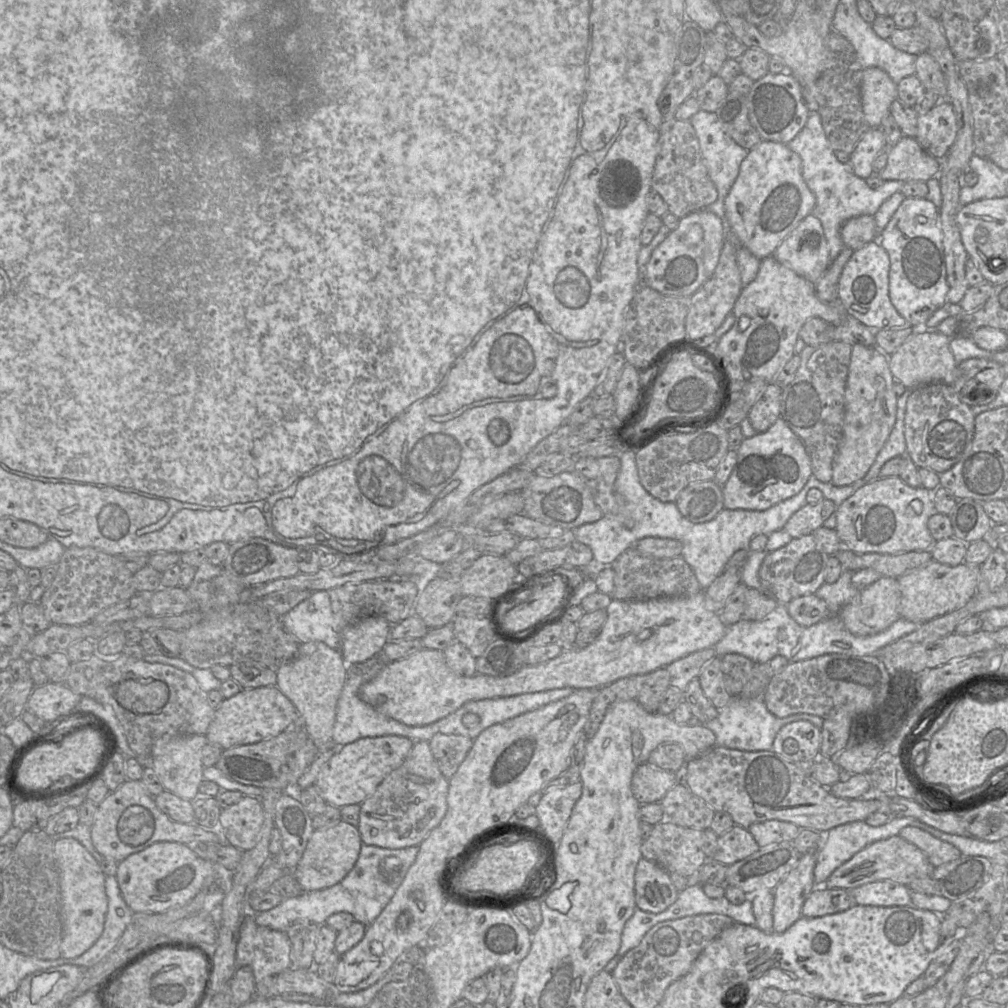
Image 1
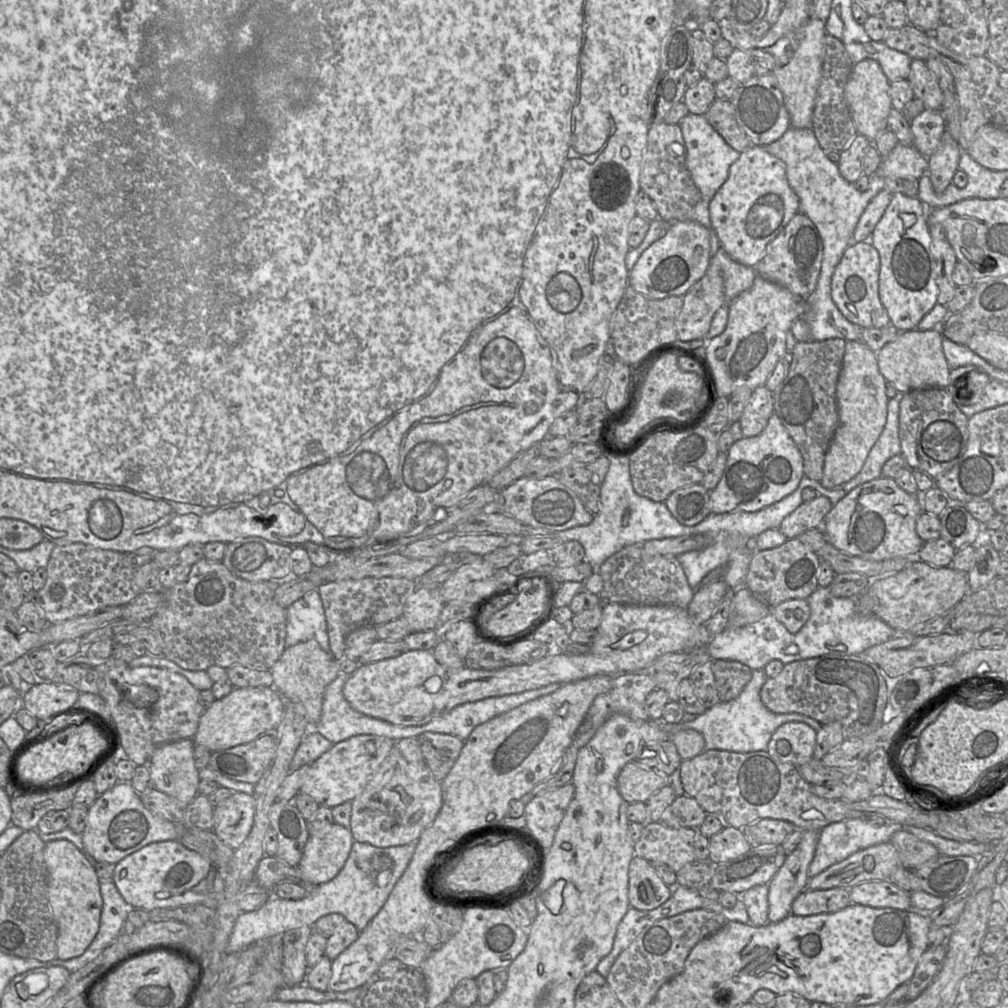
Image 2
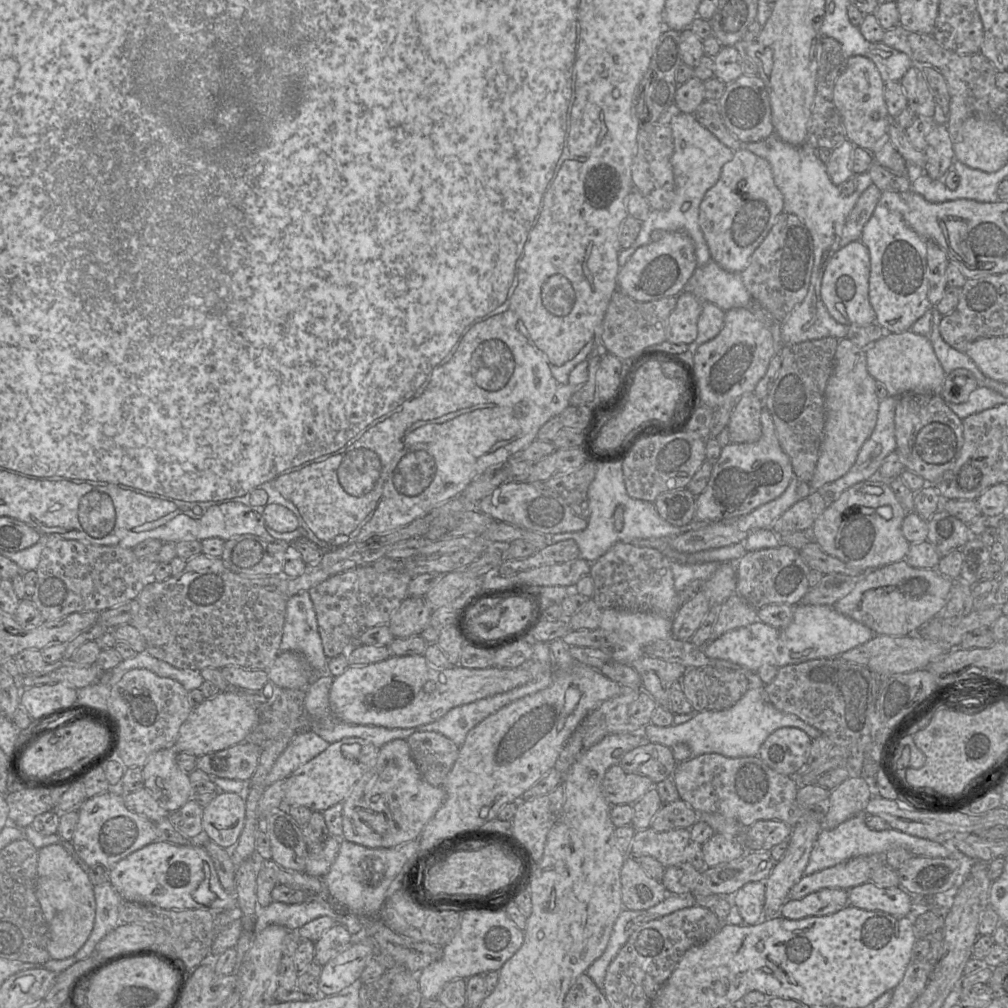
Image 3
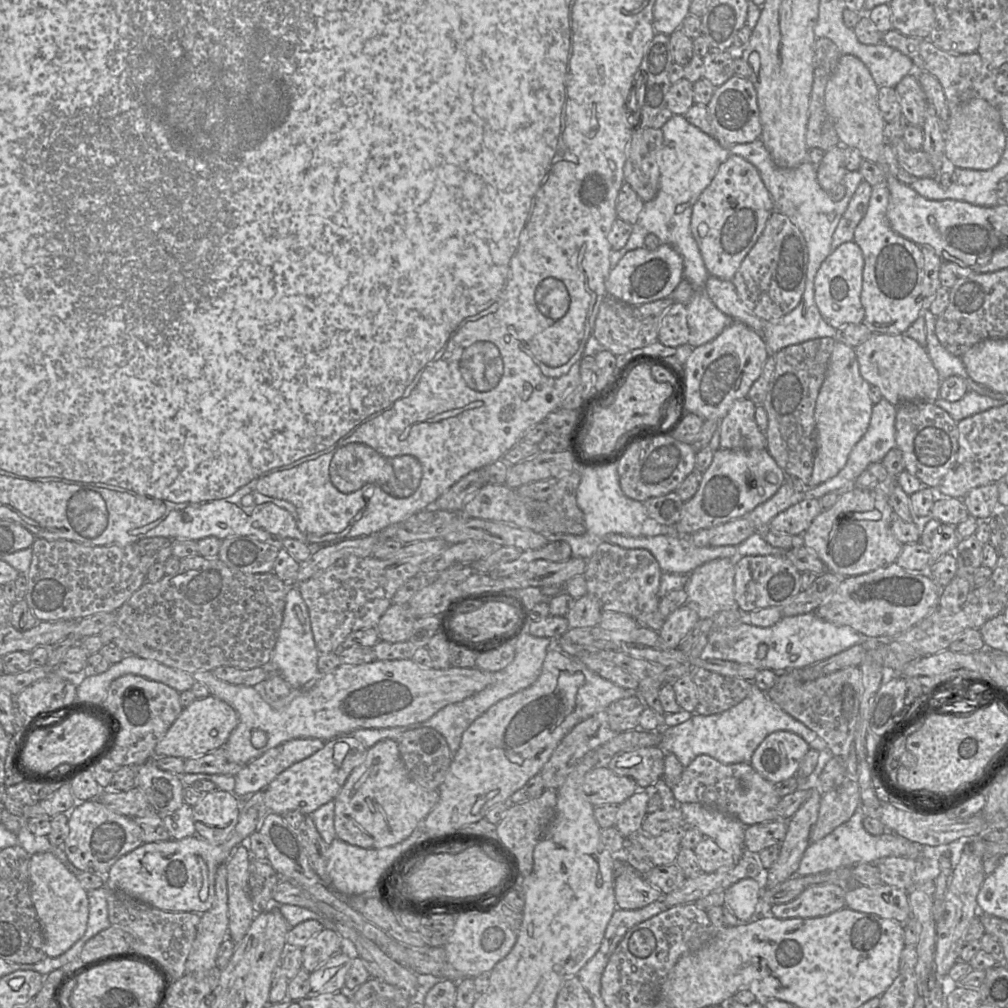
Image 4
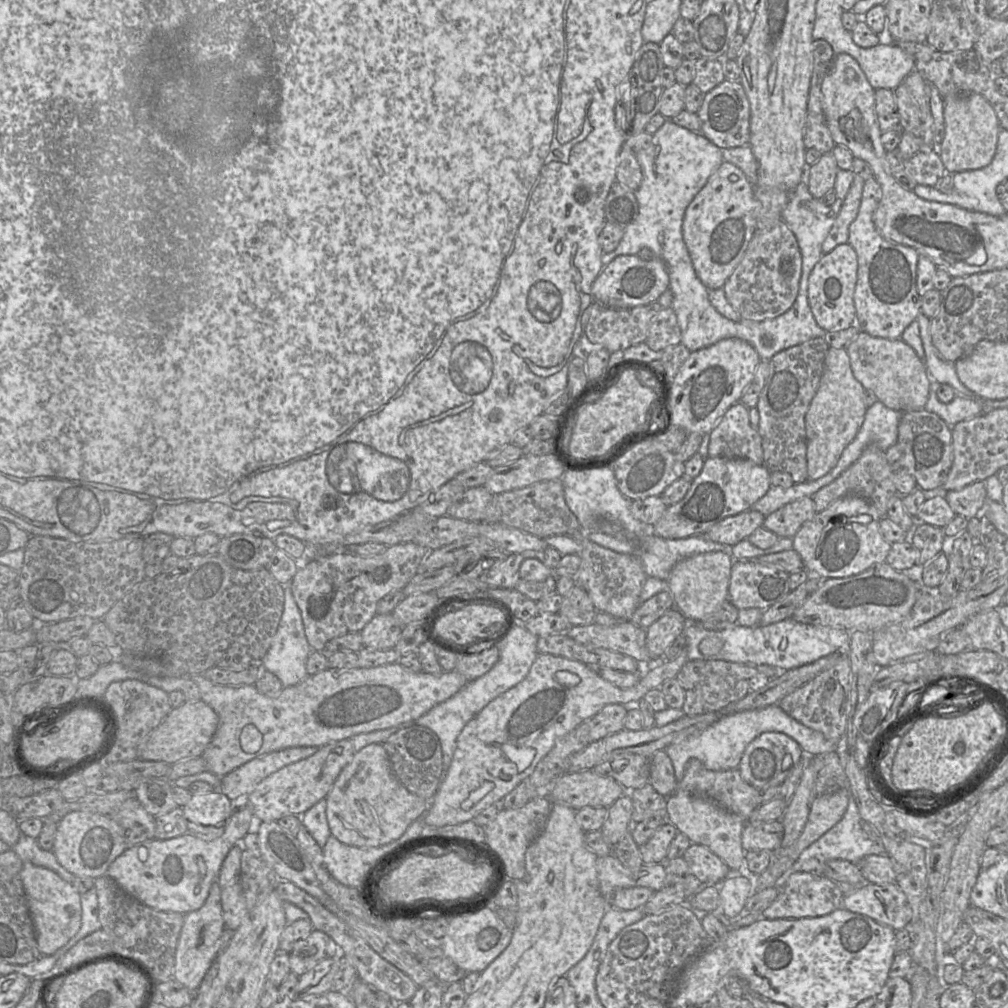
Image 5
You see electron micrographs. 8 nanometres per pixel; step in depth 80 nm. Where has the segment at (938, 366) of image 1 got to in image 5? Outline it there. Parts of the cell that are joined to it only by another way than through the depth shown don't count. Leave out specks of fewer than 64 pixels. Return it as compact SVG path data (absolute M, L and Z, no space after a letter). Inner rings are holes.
M860 332L845 349L854 377L886 407L899 412L924 408L930 392L930 376L924 362L902 339L873 337Z

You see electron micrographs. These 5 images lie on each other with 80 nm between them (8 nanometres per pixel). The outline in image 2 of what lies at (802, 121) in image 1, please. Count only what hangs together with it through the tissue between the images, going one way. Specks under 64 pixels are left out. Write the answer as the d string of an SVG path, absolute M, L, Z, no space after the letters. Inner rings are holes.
M773 74L753 75L740 83L729 98L733 105L739 127L750 138L753 145L765 146L778 140L790 127L790 116L778 80Z

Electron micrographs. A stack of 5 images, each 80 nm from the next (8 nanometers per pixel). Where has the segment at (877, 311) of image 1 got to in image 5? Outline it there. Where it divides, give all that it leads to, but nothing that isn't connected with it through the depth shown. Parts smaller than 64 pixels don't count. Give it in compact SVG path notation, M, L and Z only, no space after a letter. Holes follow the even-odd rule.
M848 243L839 244L829 253L823 254L812 269L808 278L808 303L816 323L825 331L838 331L855 325L853 296L857 270L857 254Z

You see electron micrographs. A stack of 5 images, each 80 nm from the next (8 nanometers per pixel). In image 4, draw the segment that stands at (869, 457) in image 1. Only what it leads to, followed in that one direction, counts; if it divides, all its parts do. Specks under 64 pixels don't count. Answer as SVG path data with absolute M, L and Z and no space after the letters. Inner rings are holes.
M836 342L829 359L824 382L814 410L817 447L811 477L806 484L813 488L836 476L847 463L850 452L866 433L874 404L869 392L871 385L860 374L855 349Z

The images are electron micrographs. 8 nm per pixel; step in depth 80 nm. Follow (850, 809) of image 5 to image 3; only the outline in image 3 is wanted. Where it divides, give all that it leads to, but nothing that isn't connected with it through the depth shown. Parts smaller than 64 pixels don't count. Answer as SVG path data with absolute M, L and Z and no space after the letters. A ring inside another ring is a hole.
M865 812L858 813L832 829L822 829L815 841L803 876L815 874L852 858L885 855L892 848L903 848L914 856L930 858L948 858L952 853L942 843L912 836L892 828L882 831L873 830L865 823L866 815Z

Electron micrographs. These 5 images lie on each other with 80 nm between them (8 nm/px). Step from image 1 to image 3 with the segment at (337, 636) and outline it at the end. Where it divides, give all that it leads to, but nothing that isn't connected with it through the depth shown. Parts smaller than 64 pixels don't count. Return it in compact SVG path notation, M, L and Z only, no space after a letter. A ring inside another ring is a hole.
M301 591L288 598L280 652L301 653L313 671L313 678L327 673L328 658L322 640L313 602L308 591Z

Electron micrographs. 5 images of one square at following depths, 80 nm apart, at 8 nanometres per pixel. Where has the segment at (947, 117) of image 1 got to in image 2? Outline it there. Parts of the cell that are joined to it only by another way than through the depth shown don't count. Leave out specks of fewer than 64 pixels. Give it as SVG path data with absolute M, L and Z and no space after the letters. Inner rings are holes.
M926 109L911 121L913 146L925 157L933 155L946 131L946 121L940 111Z

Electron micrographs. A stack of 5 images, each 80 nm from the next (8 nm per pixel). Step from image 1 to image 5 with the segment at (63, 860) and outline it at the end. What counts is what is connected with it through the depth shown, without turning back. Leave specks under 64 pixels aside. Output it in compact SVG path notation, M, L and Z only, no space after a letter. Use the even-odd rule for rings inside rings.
M29 862L24 863L20 871L20 879L35 924L38 950L41 954L52 955L80 929L81 894L54 871Z

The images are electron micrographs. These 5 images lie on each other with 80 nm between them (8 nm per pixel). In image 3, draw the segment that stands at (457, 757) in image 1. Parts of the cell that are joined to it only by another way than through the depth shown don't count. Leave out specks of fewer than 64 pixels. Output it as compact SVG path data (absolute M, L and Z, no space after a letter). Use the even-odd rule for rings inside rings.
M434 731L415 732L406 741L422 778L433 786L441 786L460 748L451 739Z

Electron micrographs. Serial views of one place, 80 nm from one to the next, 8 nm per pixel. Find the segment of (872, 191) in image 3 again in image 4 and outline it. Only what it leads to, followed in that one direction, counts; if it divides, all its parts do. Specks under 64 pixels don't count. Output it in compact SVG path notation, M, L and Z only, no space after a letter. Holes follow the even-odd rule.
M865 180L859 184L833 233L832 251L841 244L853 240L854 231L867 212L872 187Z

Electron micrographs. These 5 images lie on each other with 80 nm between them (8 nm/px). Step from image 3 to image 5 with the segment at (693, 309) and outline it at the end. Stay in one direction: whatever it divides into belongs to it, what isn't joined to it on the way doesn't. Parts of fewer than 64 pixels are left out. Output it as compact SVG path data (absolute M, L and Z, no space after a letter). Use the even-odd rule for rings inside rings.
M671 307L662 308L653 317L644 342L654 351L663 350L681 342L680 327Z

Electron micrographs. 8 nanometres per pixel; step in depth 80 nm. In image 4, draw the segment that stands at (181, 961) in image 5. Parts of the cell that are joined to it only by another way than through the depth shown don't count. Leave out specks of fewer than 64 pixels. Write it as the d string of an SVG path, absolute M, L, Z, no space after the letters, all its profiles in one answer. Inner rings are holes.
M222 863L216 870L215 900L212 907L201 914L197 933L185 963L185 974L206 973L215 967L220 944L228 935L227 868Z

